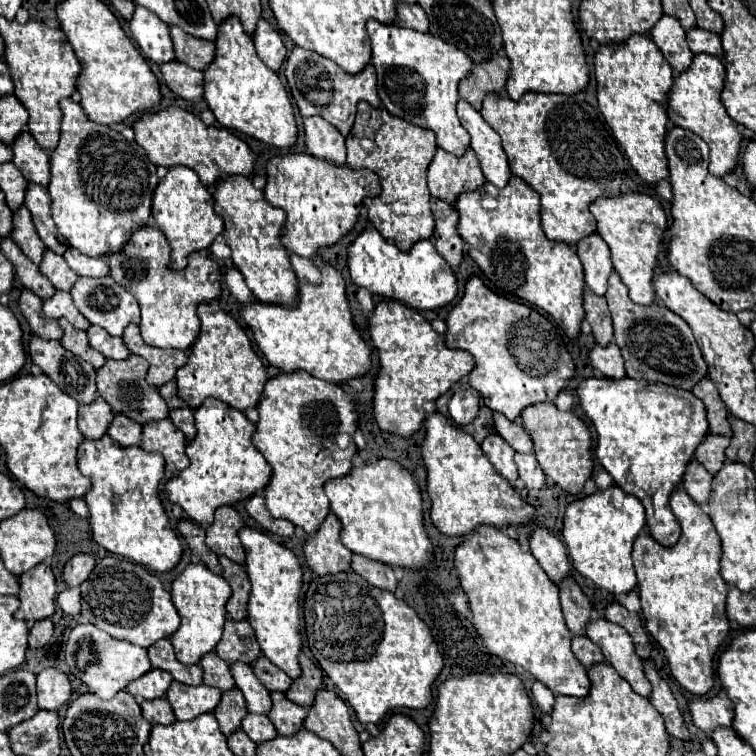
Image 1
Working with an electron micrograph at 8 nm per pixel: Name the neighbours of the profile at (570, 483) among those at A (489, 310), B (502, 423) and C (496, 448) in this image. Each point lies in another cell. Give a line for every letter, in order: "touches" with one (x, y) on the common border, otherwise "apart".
A: touches (534, 405)
B: touches (529, 435)
C: apart

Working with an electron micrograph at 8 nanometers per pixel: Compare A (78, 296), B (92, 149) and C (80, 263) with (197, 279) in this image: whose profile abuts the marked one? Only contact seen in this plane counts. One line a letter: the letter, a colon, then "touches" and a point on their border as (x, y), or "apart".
A: touches (130, 294)
B: touches (130, 239)
C: touches (109, 265)

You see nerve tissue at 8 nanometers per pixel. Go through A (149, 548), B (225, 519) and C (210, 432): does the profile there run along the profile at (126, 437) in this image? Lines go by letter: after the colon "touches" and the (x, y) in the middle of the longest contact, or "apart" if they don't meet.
A: touches (119, 444)
B: apart
C: apart

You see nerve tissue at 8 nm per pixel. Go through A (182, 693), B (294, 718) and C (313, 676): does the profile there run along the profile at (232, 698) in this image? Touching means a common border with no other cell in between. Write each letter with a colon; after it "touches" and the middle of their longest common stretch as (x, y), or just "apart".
A: touches (219, 702)
B: apart
C: apart

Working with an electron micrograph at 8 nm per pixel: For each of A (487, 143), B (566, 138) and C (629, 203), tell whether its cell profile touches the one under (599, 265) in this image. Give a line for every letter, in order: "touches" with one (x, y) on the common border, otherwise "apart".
A: apart
B: touches (584, 238)
C: touches (608, 248)

